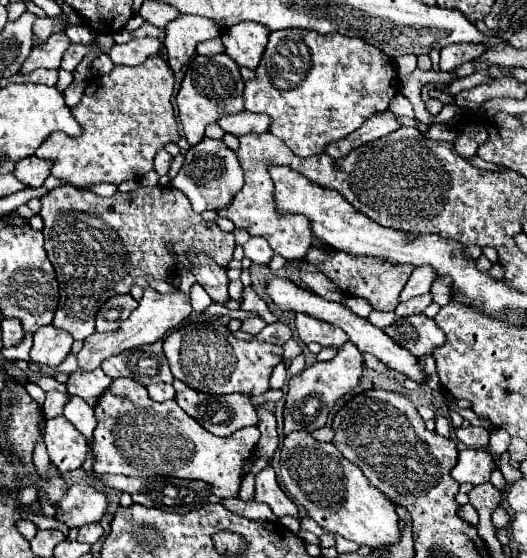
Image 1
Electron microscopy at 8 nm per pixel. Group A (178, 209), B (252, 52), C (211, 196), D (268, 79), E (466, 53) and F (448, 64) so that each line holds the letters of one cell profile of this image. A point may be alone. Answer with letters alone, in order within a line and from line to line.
A
B
C
D
E F

